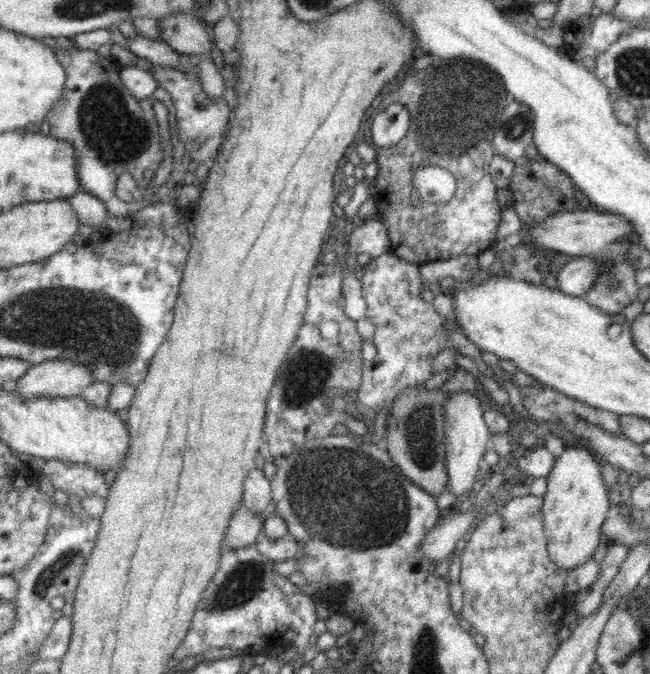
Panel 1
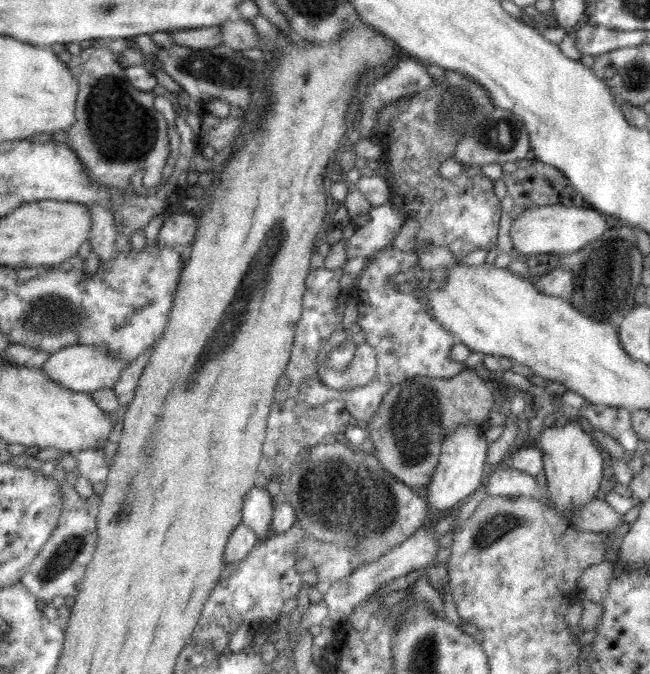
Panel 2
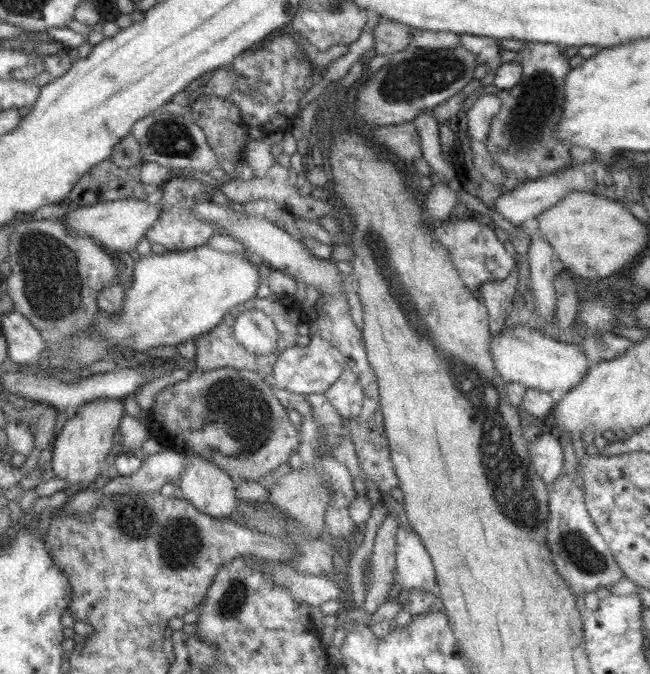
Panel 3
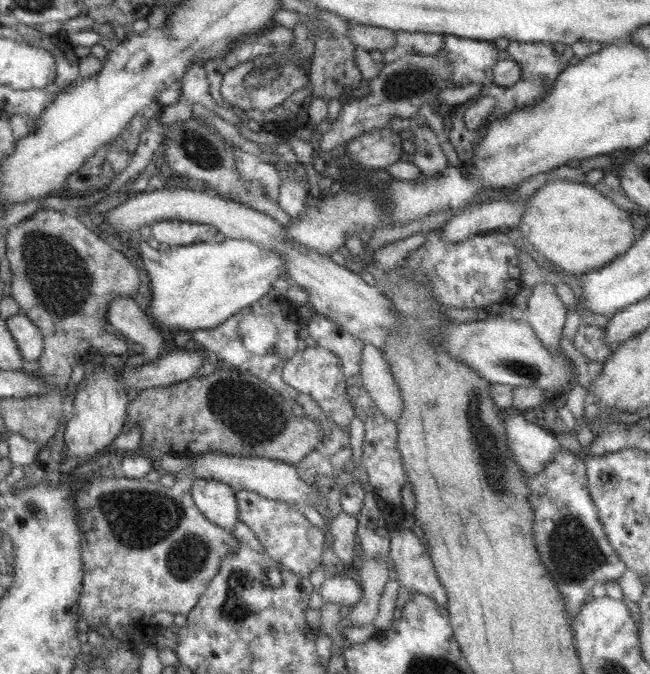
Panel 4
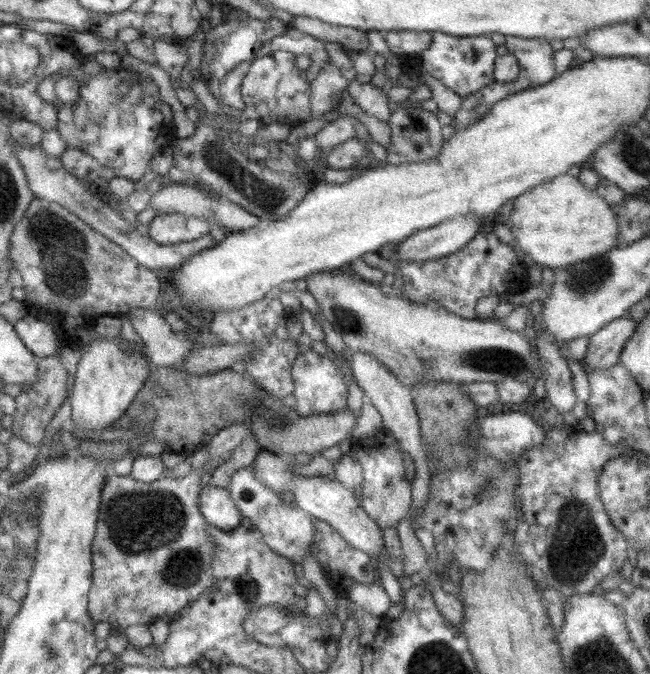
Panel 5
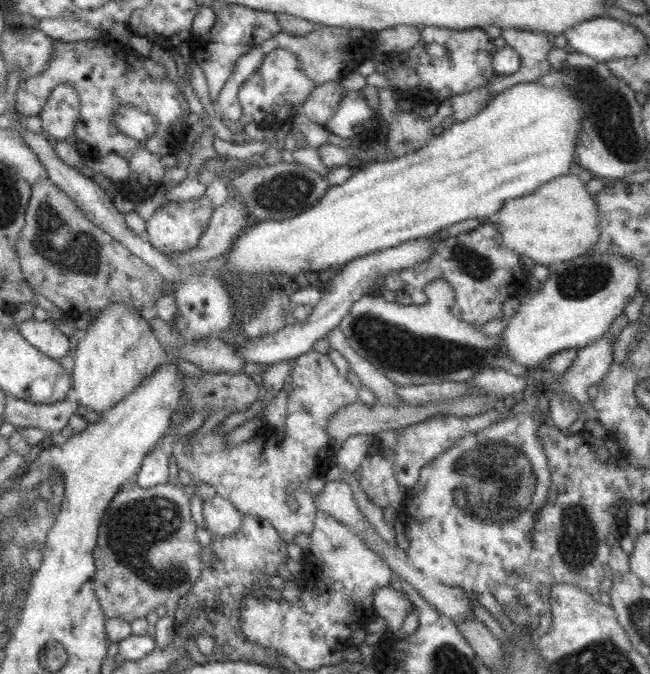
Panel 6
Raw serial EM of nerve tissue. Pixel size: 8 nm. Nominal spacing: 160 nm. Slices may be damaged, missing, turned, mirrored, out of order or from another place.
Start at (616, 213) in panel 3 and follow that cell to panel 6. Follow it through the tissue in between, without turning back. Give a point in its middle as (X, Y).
(559, 222)

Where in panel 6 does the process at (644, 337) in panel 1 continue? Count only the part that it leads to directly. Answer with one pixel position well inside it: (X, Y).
(48, 339)

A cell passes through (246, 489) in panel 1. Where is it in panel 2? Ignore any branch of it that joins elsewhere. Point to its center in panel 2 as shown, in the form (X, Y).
(257, 511)

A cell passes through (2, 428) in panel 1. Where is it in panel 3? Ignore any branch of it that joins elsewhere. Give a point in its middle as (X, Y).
(628, 393)

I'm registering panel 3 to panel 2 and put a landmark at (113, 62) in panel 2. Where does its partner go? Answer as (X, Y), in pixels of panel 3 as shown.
(536, 62)

